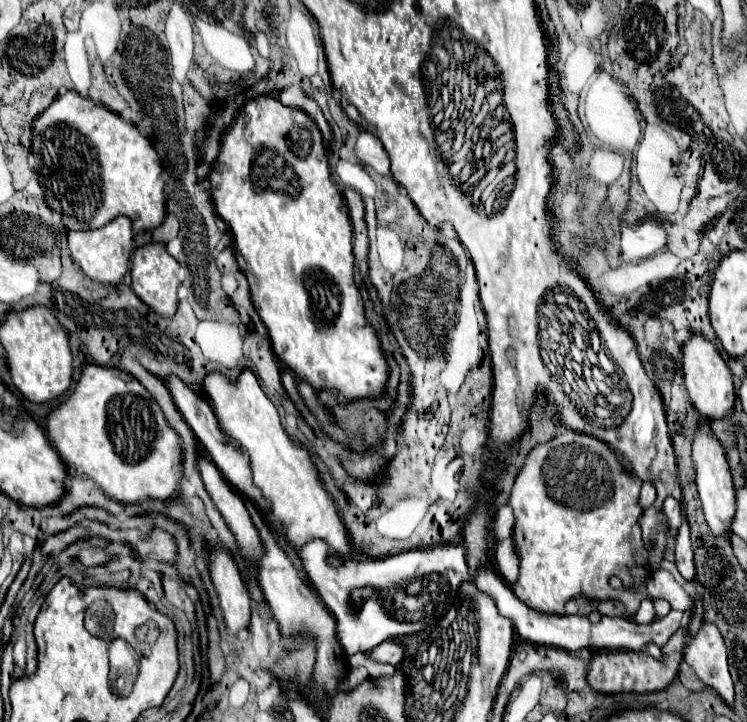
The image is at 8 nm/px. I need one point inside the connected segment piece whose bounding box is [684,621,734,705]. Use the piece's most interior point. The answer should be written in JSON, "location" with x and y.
{"location":[706,653]}

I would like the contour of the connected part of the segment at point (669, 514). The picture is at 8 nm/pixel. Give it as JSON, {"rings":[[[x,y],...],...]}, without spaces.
{"rings":[[[668,497],[668,499],[664,501],[662,511],[664,511],[666,519],[668,519],[668,527],[670,527],[672,531],[676,531],[676,529],[680,527],[680,521],[682,521],[682,507],[680,507],[680,503],[678,503],[674,497]]]}

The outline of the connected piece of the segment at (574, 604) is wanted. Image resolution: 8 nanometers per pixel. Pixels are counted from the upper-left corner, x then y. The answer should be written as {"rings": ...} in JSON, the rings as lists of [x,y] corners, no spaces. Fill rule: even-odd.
{"rings":[[[574,599],[568,603],[568,613],[580,613],[580,615],[590,615],[594,611],[594,603],[590,599]]]}

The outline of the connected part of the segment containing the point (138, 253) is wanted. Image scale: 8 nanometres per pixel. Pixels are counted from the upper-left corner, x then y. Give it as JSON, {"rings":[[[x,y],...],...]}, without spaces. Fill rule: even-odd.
{"rings":[[[146,243],[138,247],[132,255],[132,291],[162,317],[172,317],[178,307],[178,295],[176,295],[180,287],[178,269],[180,269],[178,261],[166,251],[162,243]]]}

